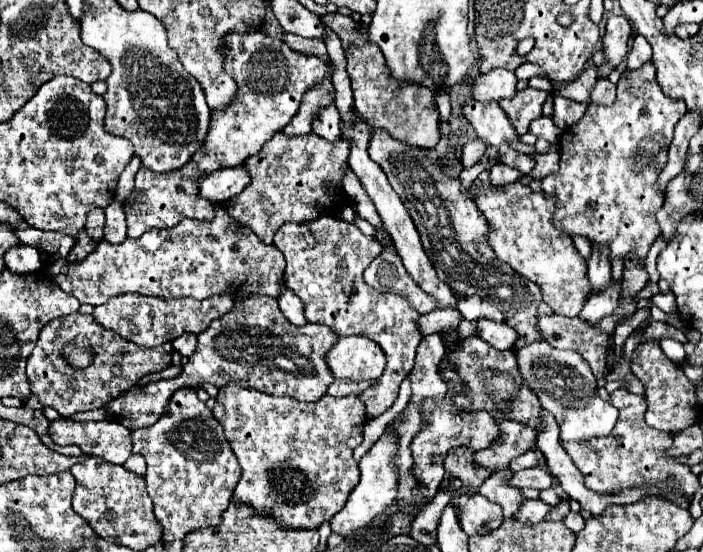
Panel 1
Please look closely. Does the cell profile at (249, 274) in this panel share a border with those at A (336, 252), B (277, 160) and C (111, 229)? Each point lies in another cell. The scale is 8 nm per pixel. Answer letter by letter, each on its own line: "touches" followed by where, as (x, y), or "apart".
A: touches (283, 257)
B: touches (247, 227)
C: touches (113, 243)

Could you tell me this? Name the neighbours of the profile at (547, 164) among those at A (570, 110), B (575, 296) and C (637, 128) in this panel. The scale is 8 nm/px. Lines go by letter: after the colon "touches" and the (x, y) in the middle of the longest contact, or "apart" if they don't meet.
A: apart
B: touches (534, 190)
C: touches (554, 171)

